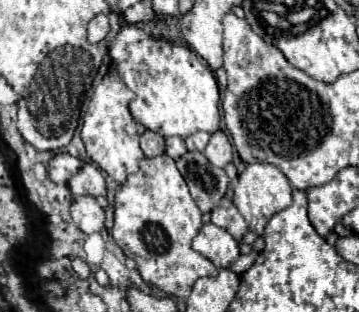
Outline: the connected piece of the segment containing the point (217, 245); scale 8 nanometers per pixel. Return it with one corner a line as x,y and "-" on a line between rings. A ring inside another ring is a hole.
204,224
200,234
192,240
192,248
206,256
218,270
228,268
240,258
238,242
222,228
214,224

